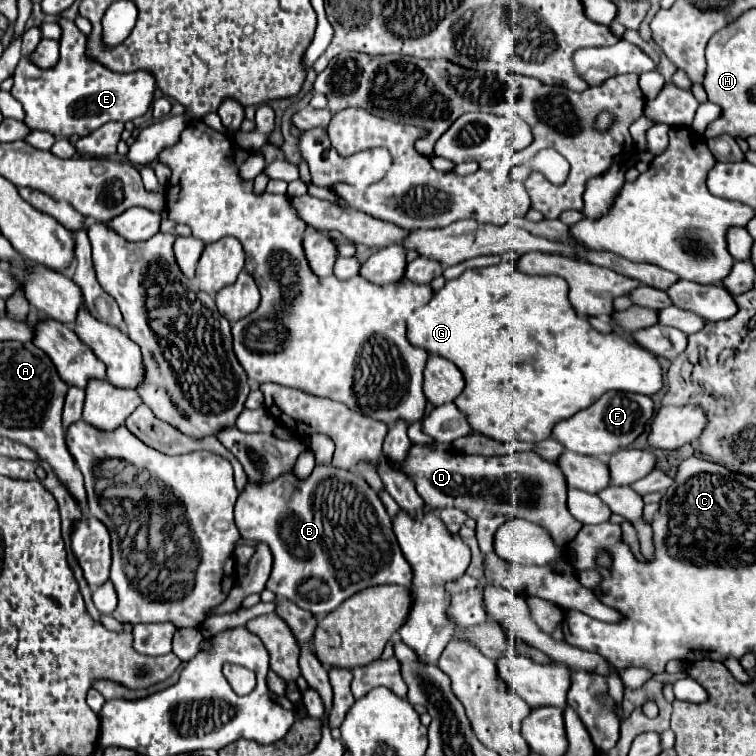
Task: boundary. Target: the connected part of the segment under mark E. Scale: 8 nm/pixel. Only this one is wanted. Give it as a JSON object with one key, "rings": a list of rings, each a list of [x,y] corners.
{"rings":[[[59,18],[57,22],[63,30],[61,34],[61,58],[59,64],[47,72],[33,66],[25,56],[33,52],[33,48],[39,44],[41,36],[37,28],[25,30],[21,44],[21,62],[17,64],[17,70],[13,74],[13,90],[11,94],[23,104],[23,110],[27,114],[25,124],[29,124],[33,130],[47,130],[57,136],[87,136],[89,132],[97,130],[99,126],[119,120],[129,122],[139,116],[143,116],[151,102],[155,92],[155,76],[147,70],[137,70],[131,74],[115,74],[107,70],[105,66],[85,58],[86,36],[75,26],[73,20]]]}

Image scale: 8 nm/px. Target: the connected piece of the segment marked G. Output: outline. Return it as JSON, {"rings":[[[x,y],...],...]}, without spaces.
{"rings":[[[501,262],[449,280],[429,304],[409,316],[409,342],[429,354],[449,358],[463,372],[465,388],[453,404],[465,414],[471,430],[505,444],[541,442],[551,436],[557,422],[589,408],[609,390],[653,396],[663,388],[663,372],[655,354],[617,334],[597,332],[571,310],[567,294],[569,286],[559,276],[527,276],[513,264]]]}

